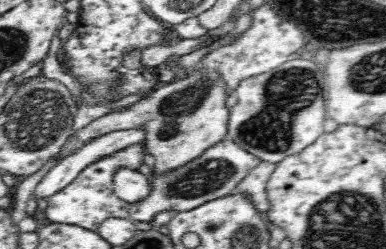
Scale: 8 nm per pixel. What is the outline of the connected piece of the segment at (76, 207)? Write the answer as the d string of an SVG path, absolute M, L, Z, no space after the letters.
M135 144L92 163L81 171L73 180L73 183L47 198L48 204L44 209L45 217L51 223L76 225L94 232L98 231L99 224L103 223L103 220L109 218L129 218L129 207L131 207L131 204L115 195L112 179L119 167L139 169L145 154L144 144Z

